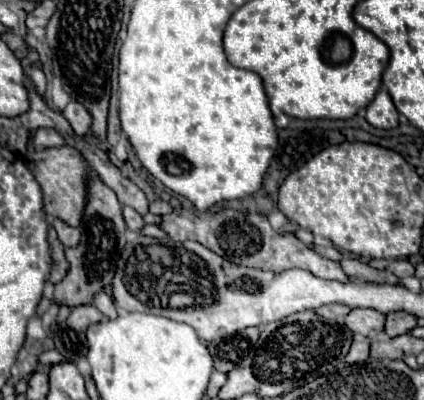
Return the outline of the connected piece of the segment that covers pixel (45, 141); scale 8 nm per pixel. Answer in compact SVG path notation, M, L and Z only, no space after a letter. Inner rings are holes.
M41 128L33 134L33 144L35 148L61 148L65 146L65 140L55 130Z

